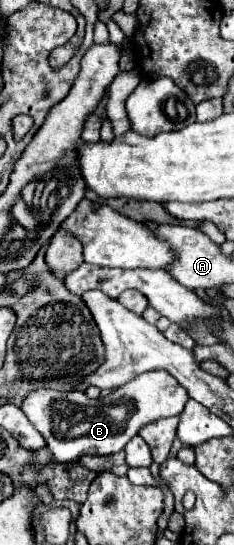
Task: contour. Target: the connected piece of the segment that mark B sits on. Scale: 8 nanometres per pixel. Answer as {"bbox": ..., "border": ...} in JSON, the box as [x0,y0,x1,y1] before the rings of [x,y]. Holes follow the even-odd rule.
{"bbox":[21,369,189,463],"border":[[[157,369],[141,373],[127,385],[115,389],[111,395],[99,399],[89,399],[81,391],[37,389],[27,393],[21,411],[47,439],[47,447],[51,449],[53,459],[67,463],[83,455],[111,455],[121,451],[143,425],[161,417],[179,415],[187,399],[189,395],[179,385],[179,381],[175,381],[175,377],[171,377],[165,369]],[[121,413],[125,413],[125,417],[119,417]]]}

